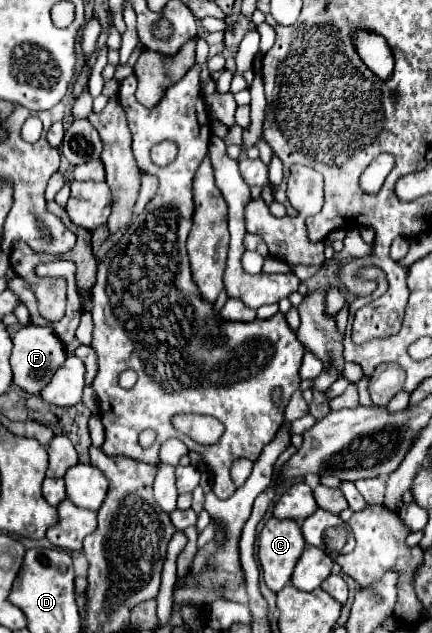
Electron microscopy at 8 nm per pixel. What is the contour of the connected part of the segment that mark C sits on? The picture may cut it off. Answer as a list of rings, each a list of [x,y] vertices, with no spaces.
[[[271,517],[265,523],[263,531],[259,533],[259,563],[265,573],[263,579],[273,593],[279,593],[291,581],[293,567],[299,561],[303,551],[305,551],[305,539],[303,539],[303,533],[301,533],[301,527],[297,521],[293,521],[293,519],[279,521],[279,519]]]

